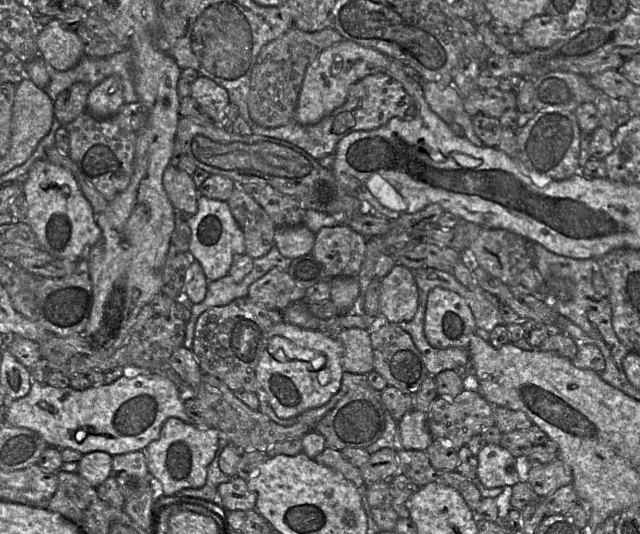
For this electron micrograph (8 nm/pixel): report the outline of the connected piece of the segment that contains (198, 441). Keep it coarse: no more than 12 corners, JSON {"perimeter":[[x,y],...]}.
{"perimeter":[[175,417],[146,448],[165,496],[205,485],[217,428]]}

